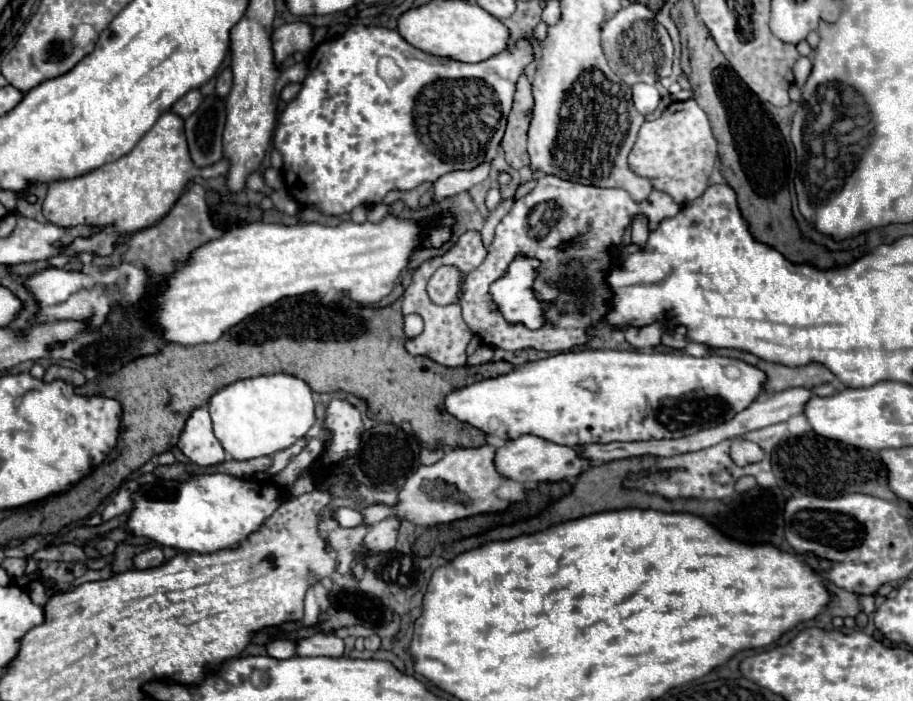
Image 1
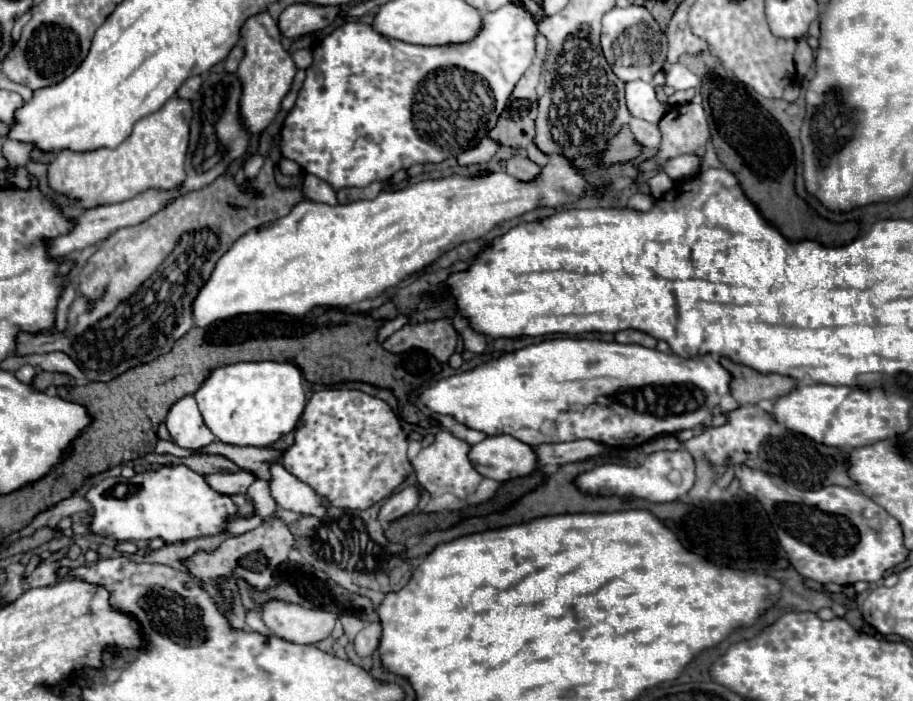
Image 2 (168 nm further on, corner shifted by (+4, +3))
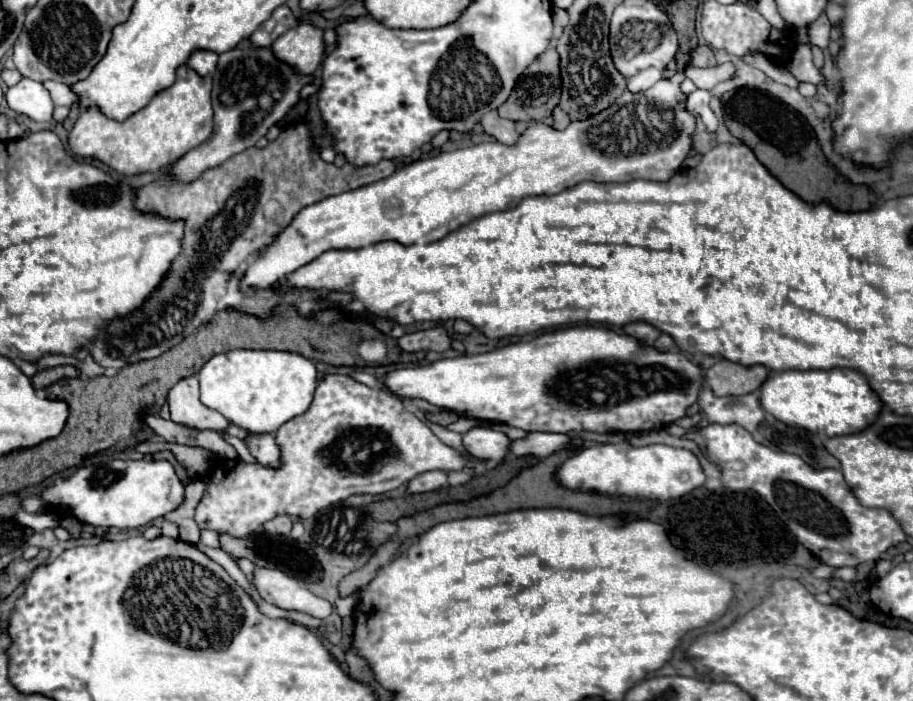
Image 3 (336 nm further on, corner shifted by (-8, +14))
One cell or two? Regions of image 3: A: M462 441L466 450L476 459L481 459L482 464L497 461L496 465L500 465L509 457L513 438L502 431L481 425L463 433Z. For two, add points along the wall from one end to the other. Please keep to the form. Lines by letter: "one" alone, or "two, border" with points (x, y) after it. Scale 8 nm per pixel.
A: one

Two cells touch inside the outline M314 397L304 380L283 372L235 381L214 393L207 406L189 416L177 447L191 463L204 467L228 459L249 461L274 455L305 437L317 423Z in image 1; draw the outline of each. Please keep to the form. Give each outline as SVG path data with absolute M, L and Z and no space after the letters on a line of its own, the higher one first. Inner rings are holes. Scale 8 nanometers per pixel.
M260 375L235 381L212 395L207 404L214 435L228 459L249 461L274 455L294 445L317 423L311 387L296 376Z
M207 406L196 409L186 420L177 447L196 465L207 467L228 460L224 448L214 435L212 418Z

